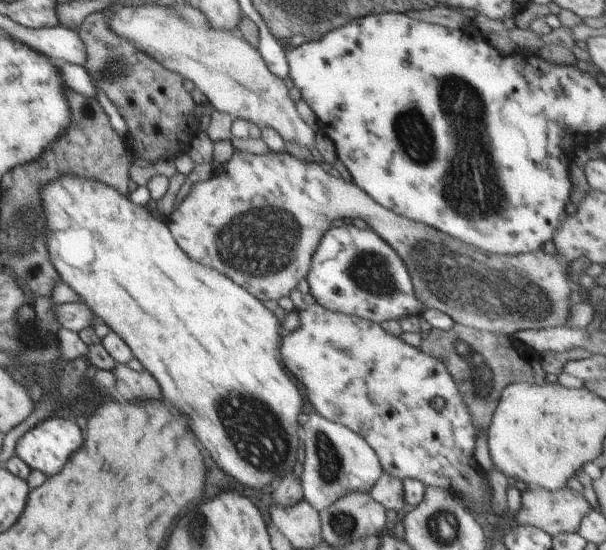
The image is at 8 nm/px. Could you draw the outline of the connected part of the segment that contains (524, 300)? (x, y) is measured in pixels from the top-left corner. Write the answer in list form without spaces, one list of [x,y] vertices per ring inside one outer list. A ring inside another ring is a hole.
[[[289,152],[248,154],[248,157],[252,157],[248,159],[248,163],[252,163],[250,171],[254,169],[256,173],[248,177],[232,177],[226,171],[220,171],[215,177],[197,182],[166,220],[167,226],[172,231],[172,237],[188,257],[228,275],[234,283],[242,285],[261,302],[269,299],[278,301],[282,297],[288,297],[289,293],[296,289],[297,283],[306,279],[307,273],[311,270],[313,253],[334,219],[360,217],[403,259],[411,275],[415,296],[426,309],[443,311],[462,327],[476,331],[496,331],[500,332],[500,335],[513,336],[520,330],[565,325],[571,308],[569,296],[574,286],[566,272],[570,261],[560,253],[557,257],[553,257],[544,254],[540,249],[515,256],[488,254],[436,228],[385,208],[360,189],[356,183],[333,177],[317,162],[301,161]],[[250,249],[254,251],[254,255],[246,257]]]

